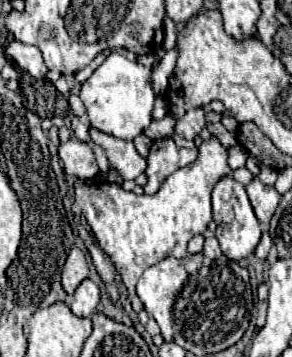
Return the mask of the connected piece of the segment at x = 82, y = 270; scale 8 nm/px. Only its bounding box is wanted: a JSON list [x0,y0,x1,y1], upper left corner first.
[61,246,89,302]

